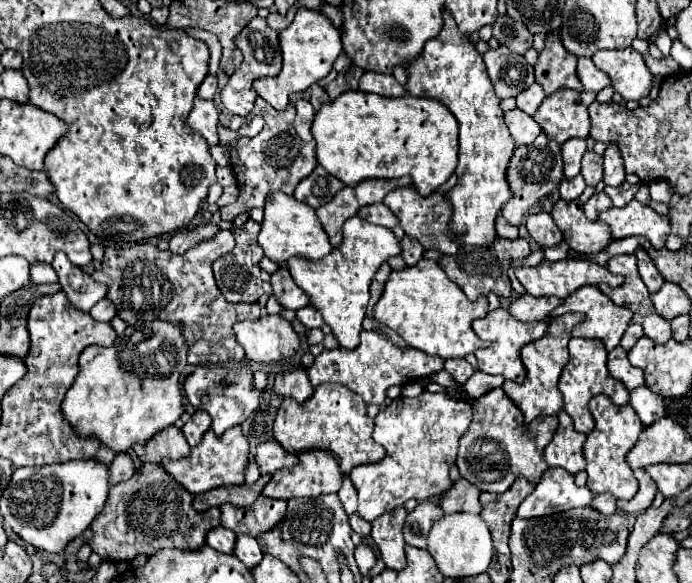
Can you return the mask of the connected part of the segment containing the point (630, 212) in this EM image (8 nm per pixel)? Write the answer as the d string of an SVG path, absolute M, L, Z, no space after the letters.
M638 200L628 202L624 208L610 208L600 212L598 216L612 230L612 238L628 238L628 236L646 236L650 244L660 250L666 244L670 234L668 216L656 214L650 206L640 204Z

